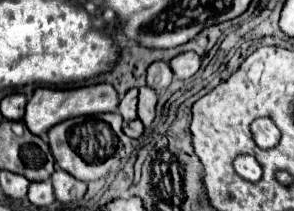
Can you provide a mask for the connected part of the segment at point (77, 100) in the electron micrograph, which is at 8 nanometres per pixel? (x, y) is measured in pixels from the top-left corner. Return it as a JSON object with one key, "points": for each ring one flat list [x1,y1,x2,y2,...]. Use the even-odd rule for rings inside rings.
{"points":[[94,84,94,86,80,86,80,88,36,88,32,98,26,104,24,122,28,130,36,136,46,134,54,124,64,122,74,116,90,116,90,114,102,114,102,112,116,112,118,110,118,94,110,84]]}

